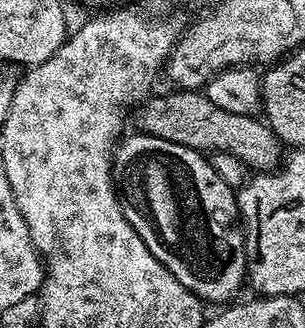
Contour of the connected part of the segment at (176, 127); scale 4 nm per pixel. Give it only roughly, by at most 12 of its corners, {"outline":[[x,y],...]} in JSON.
{"outline":[[201,91],[148,98],[144,134],[230,153],[269,173],[283,159],[266,122]]}

